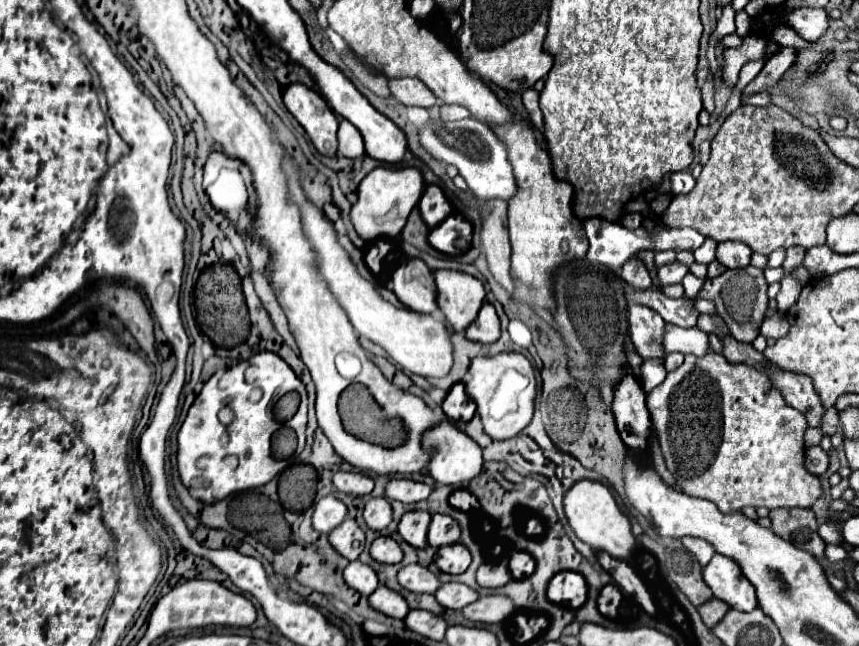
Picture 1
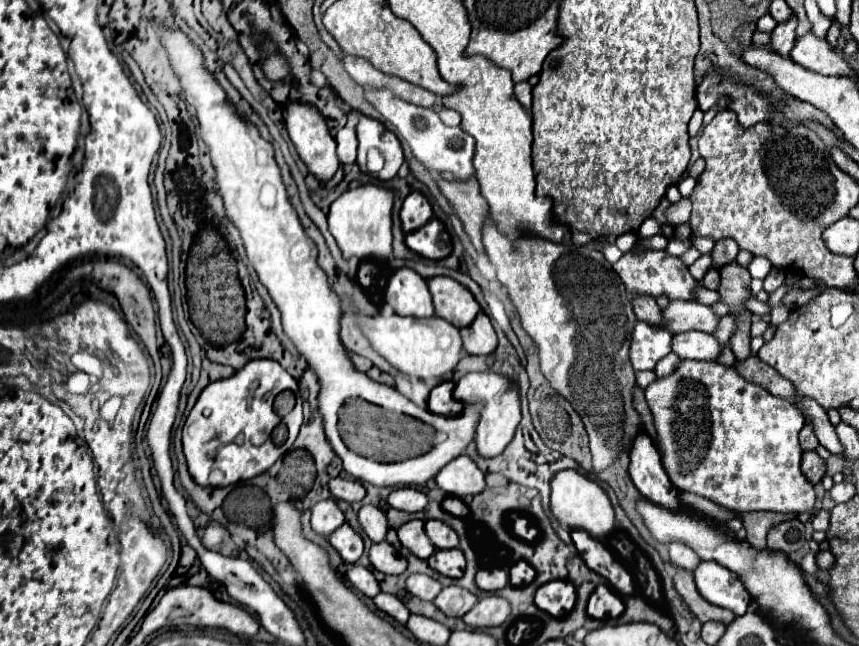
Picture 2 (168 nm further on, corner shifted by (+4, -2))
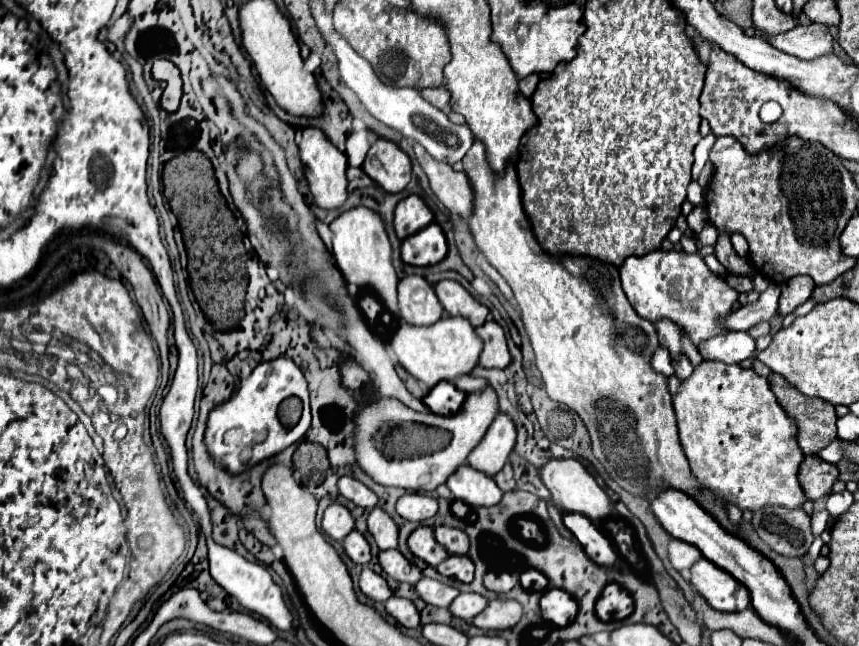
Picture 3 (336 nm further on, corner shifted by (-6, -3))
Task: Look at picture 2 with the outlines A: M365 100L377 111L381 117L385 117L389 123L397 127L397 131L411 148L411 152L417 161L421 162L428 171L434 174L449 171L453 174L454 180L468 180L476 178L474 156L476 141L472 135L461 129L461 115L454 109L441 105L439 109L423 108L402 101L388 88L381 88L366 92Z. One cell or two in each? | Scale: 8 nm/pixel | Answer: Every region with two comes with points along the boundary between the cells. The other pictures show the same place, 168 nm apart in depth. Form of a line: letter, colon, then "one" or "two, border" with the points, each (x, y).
A: two, border (437, 109), (438, 117), (443, 122), (451, 126), (459, 126)

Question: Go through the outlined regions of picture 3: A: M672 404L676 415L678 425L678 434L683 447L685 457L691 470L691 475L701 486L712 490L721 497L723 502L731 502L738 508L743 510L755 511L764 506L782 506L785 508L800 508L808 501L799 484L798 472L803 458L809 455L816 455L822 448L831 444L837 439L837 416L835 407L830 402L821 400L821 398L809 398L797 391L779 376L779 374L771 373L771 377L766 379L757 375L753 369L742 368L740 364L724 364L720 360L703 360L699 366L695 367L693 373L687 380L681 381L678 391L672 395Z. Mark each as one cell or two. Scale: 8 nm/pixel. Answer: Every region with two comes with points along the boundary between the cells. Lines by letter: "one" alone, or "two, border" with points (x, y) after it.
A: two, border (768, 379), (778, 405), (796, 426), (796, 443), (805, 455)

